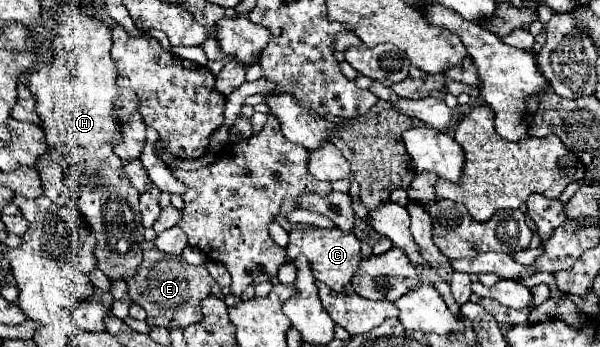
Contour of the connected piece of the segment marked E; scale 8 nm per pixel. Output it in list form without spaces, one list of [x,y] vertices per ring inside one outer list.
[[[141,242],[143,250],[143,264],[141,270],[133,278],[127,278],[129,294],[135,304],[139,304],[147,312],[147,322],[153,326],[167,326],[167,328],[187,328],[189,324],[197,324],[203,318],[201,300],[211,294],[213,278],[207,268],[191,266],[179,254],[161,252],[153,242]]]

